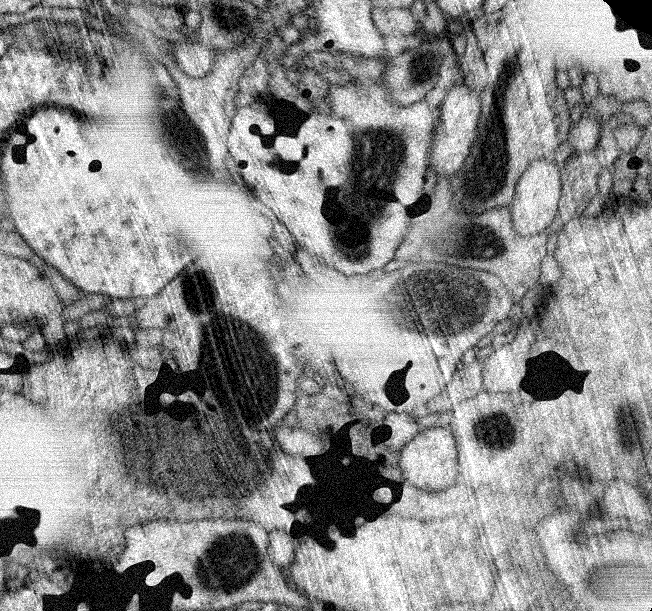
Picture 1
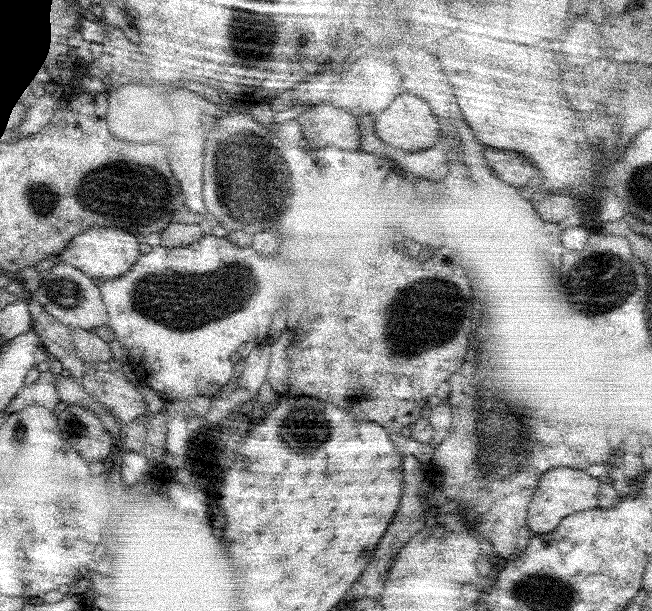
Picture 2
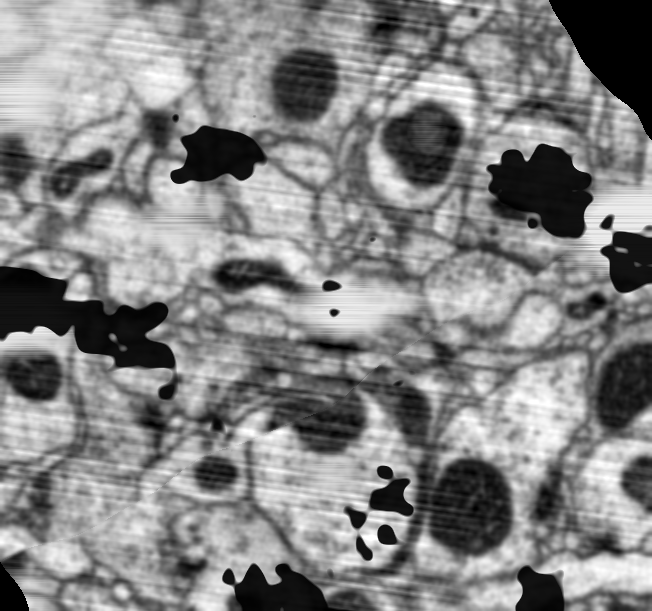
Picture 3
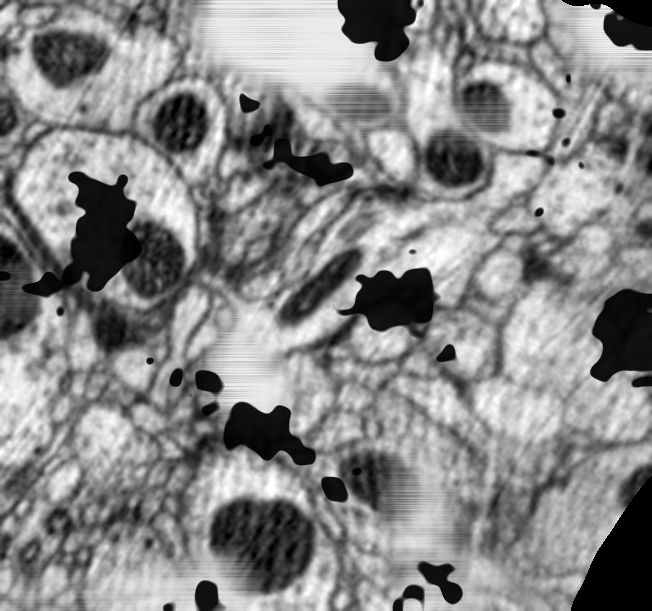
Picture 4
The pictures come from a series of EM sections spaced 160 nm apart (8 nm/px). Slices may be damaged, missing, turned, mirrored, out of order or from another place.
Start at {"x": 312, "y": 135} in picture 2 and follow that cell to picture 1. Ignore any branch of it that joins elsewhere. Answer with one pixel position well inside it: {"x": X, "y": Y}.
{"x": 464, "y": 383}

